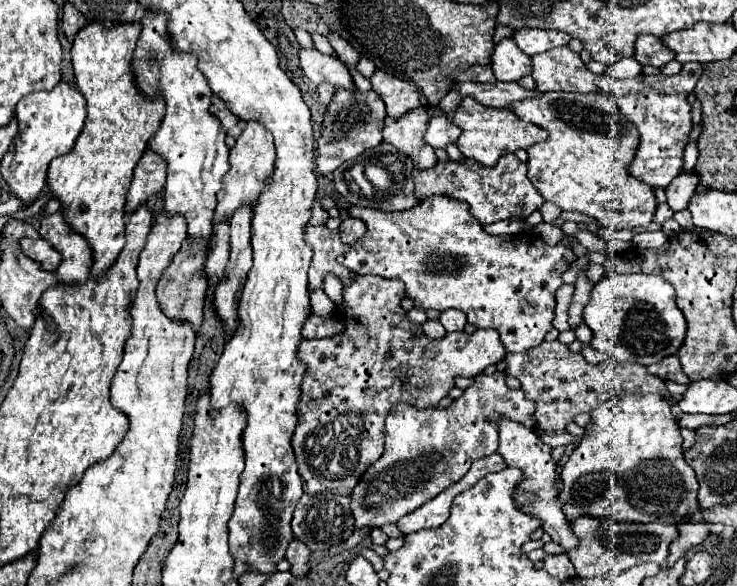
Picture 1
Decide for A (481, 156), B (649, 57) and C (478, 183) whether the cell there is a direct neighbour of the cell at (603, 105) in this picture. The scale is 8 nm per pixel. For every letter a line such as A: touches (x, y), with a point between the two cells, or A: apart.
A: touches (532, 123)
B: apart
C: touches (533, 185)

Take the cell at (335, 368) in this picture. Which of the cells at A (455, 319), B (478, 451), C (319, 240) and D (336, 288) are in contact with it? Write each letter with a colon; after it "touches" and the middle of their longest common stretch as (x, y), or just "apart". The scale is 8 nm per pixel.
A: touches (454, 331)
B: touches (384, 434)
C: touches (352, 281)
D: touches (342, 299)

